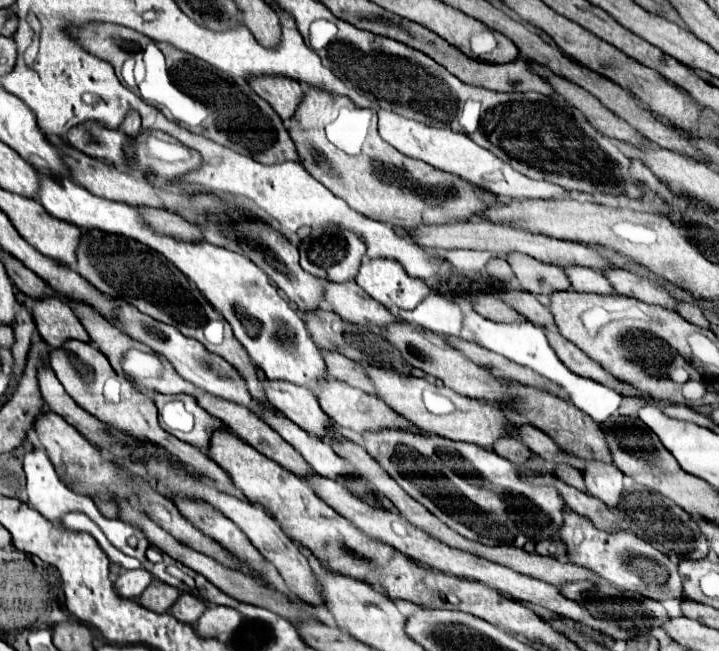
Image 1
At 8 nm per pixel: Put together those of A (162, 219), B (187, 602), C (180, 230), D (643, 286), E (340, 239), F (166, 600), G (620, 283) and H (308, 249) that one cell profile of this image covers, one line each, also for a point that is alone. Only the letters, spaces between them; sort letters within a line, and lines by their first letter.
A C
B
D G
E H
F

